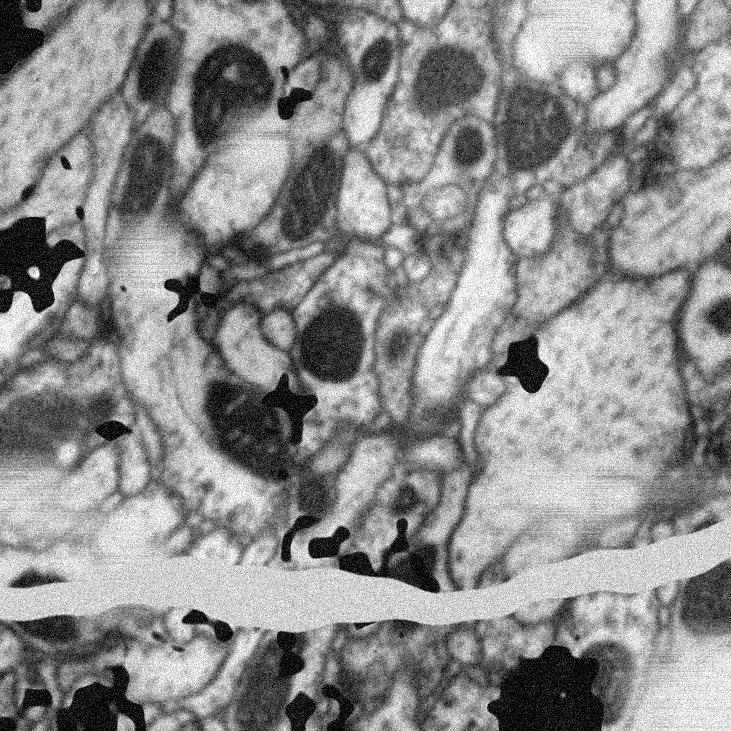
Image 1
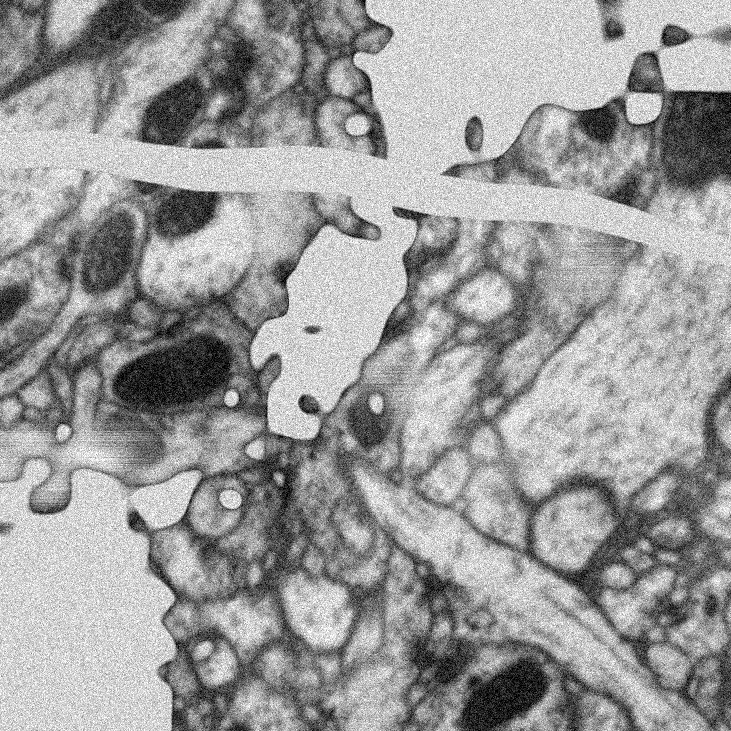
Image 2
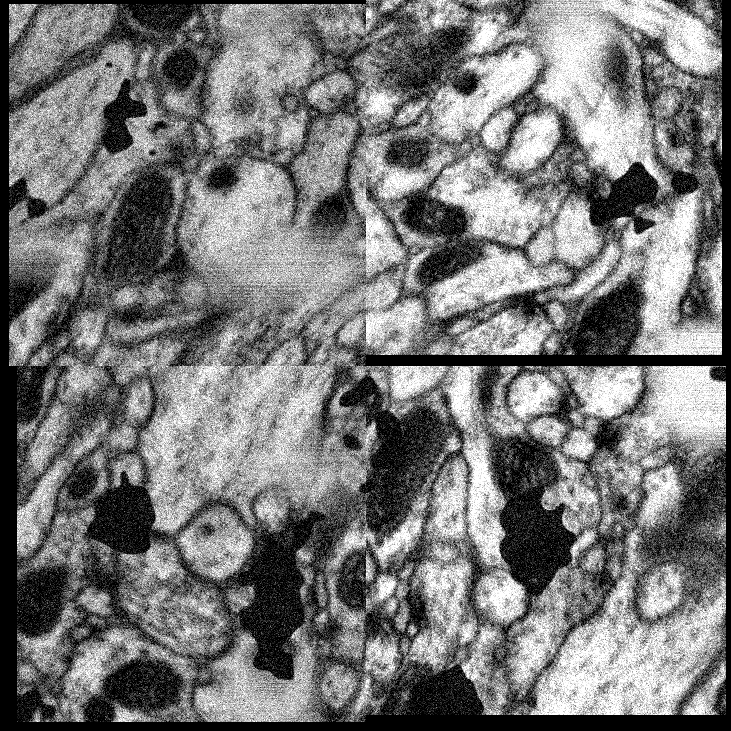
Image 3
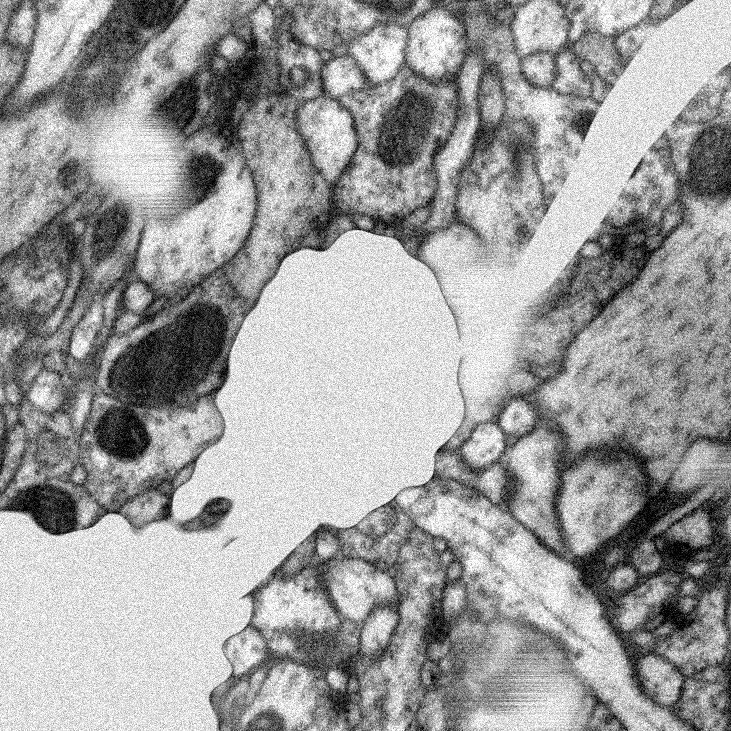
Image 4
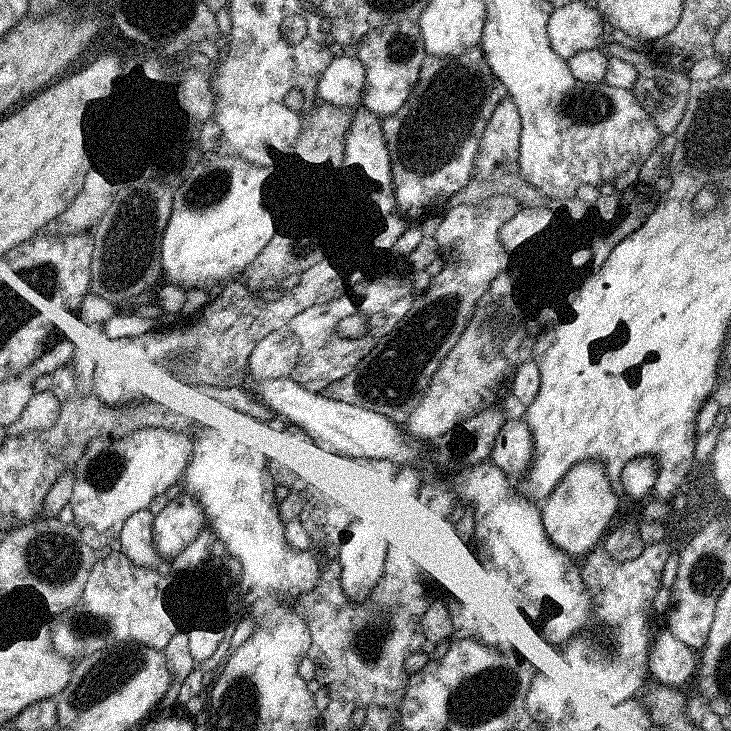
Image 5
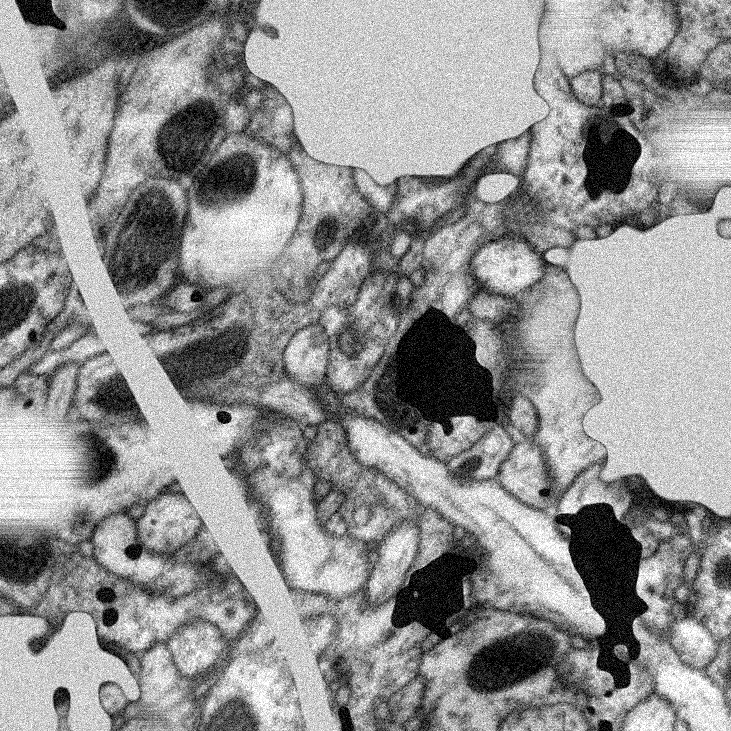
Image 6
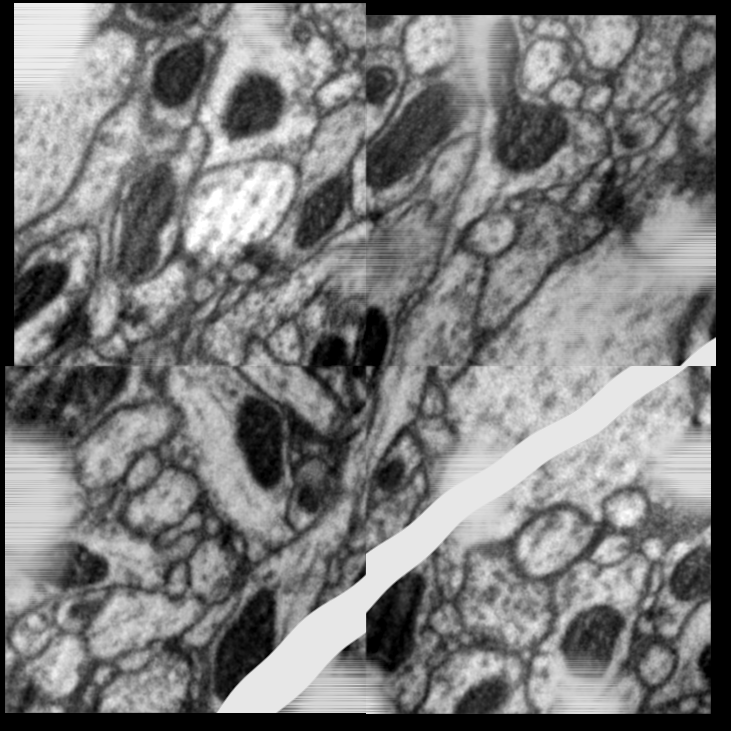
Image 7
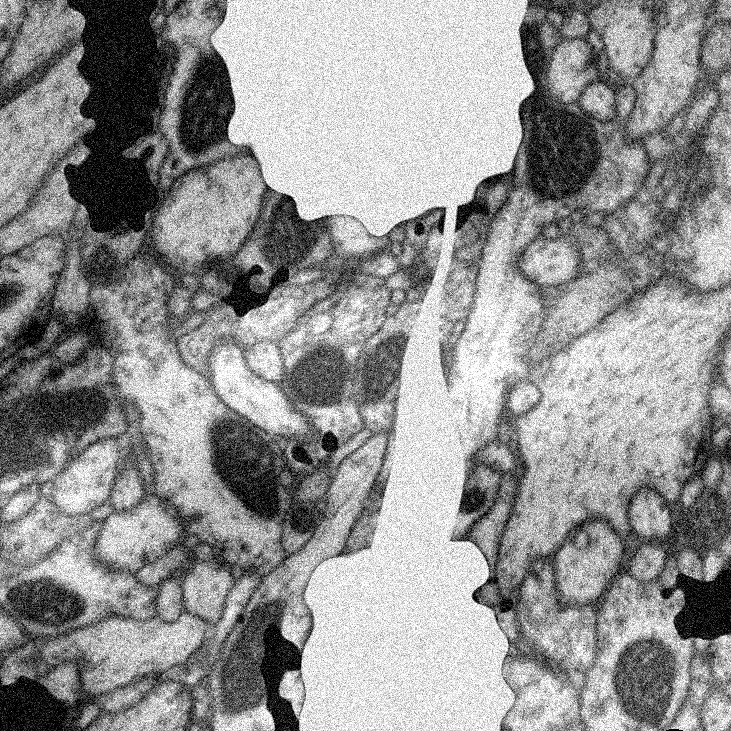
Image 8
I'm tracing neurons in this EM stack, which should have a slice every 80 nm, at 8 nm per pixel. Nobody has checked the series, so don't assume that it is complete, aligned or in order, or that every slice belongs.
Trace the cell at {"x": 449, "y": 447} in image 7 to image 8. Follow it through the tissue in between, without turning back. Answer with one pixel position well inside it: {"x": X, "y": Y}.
{"x": 500, "y": 456}

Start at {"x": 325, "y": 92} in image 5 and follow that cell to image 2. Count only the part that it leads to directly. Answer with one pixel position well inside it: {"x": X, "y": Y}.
{"x": 345, "y": 78}

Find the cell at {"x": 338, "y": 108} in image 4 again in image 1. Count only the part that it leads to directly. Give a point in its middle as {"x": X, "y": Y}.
{"x": 363, "y": 211}

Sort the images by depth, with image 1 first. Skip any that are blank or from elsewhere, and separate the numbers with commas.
1, 8, 7, 3, 5, 6, 2, 4

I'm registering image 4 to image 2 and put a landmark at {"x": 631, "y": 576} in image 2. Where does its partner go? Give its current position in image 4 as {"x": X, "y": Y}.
{"x": 641, "y": 578}

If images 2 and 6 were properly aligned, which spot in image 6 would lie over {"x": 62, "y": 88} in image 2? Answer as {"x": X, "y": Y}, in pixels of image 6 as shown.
{"x": 70, "y": 111}

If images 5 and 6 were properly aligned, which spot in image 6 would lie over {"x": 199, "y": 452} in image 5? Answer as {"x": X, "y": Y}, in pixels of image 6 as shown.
{"x": 239, "y": 432}

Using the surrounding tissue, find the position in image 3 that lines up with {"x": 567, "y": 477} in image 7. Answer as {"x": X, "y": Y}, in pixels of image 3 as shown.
{"x": 215, "y": 487}

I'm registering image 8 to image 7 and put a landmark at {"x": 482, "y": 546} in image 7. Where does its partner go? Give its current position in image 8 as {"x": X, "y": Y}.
{"x": 538, "y": 545}

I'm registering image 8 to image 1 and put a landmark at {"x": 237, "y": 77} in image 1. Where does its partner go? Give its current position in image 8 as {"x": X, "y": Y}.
{"x": 215, "y": 87}

